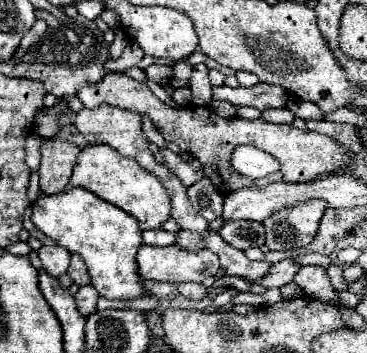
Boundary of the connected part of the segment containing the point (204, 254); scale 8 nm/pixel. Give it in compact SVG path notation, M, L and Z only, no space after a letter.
M176 244L146 246L138 250L138 268L144 280L156 282L202 282L220 268L218 256L210 250L188 252Z

